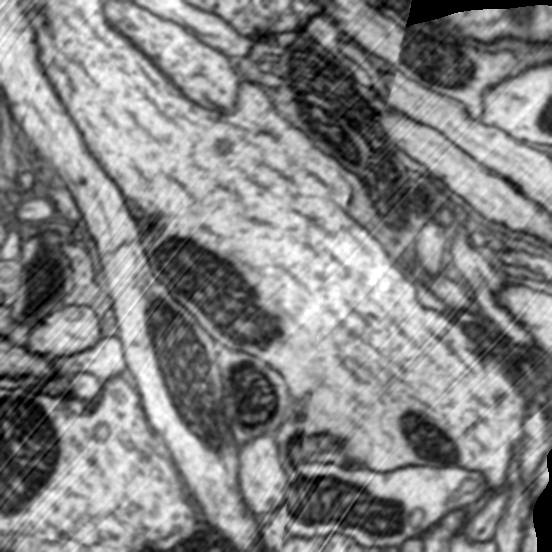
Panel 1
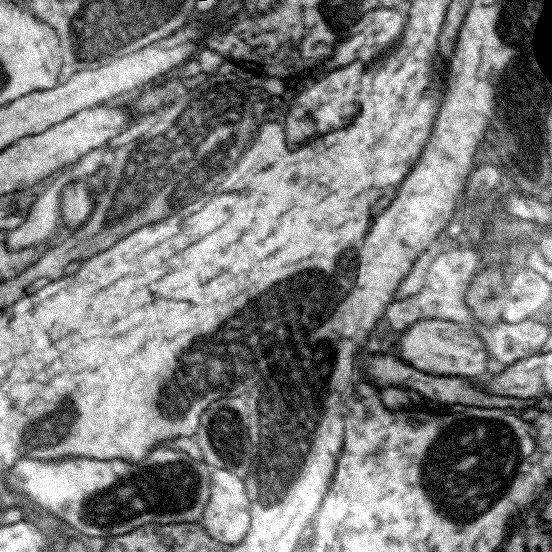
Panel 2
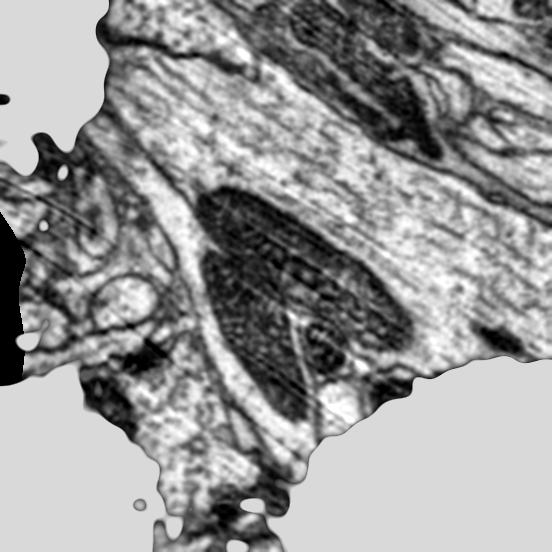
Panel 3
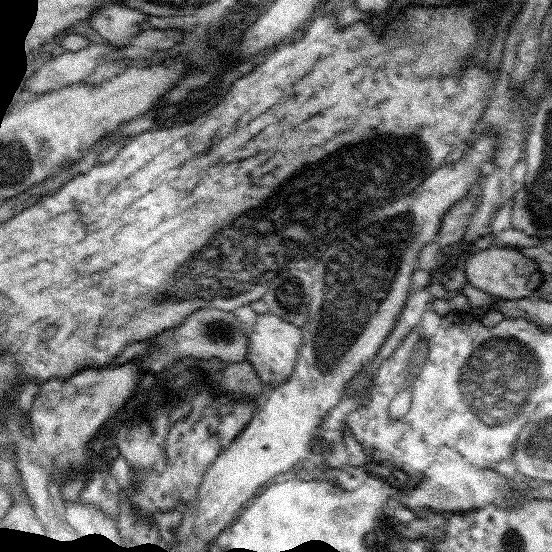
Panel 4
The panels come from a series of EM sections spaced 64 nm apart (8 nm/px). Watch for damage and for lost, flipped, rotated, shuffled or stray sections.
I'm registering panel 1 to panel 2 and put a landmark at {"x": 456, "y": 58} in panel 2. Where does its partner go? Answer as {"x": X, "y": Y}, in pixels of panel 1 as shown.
{"x": 39, "y": 58}

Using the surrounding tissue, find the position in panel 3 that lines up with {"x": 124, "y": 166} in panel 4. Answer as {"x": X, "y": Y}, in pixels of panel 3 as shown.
{"x": 474, "y": 202}

